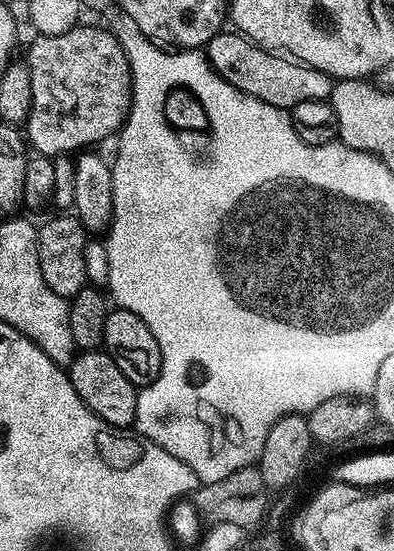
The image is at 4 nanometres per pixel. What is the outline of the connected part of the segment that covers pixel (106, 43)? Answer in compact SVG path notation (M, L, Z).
M82 27L64 34L35 35L24 57L32 78L32 106L24 136L37 155L53 158L98 146L94 144L110 135L111 139L121 129L130 113L132 86L126 51L105 27Z

